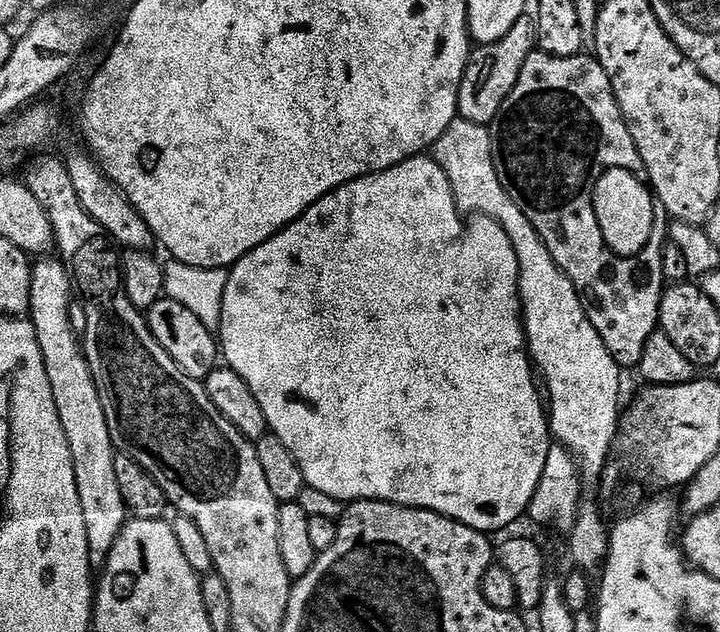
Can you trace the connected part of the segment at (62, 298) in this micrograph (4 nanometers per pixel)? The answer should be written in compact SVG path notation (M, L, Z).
M40 258L33 263L27 315L38 338L38 350L42 350L42 362L46 362L46 378L50 378L58 419L66 433L66 442L70 442L74 478L78 482L78 502L82 502L82 518L86 522L90 562L93 569L100 570L108 563L114 542L118 542L130 513L126 502L122 502L122 490L118 490L114 474L114 458L118 449L110 438L110 426L106 426L102 397L98 395L98 386L94 386L94 374L90 374L81 337L71 325L70 312L74 305L72 279L68 276L65 261L48 259L52 258Z

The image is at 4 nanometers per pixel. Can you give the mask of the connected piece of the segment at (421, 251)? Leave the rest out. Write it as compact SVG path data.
M428 154L412 156L398 166L390 166L381 172L371 172L368 176L359 176L358 179L343 184L341 188L336 188L318 202L311 204L295 222L288 224L278 234L274 234L269 240L262 242L262 246L250 250L250 254L246 254L237 264L232 265L226 282L226 294L222 298L222 318L218 329L218 343L223 363L245 380L246 385L250 386L251 393L258 400L262 414L268 423L267 431L271 435L282 438L286 450L290 450L290 454L294 454L298 466L302 466L304 483L307 487L322 490L322 494L330 494L330 498L338 498L345 502L385 500L391 504L401 504L407 508L425 508L462 522L479 532L493 534L492 532L500 532L503 528L510 527L519 516L523 517L527 513L530 502L534 498L534 490L538 490L538 478L542 478L542 469L546 466L546 454L552 449L554 441L550 435L550 416L546 411L546 404L542 399L537 377L534 375L534 365L530 359L524 335L524 321L520 306L518 254L514 254L514 246L510 242L506 230L502 230L502 226L491 220L489 216L473 215L469 219L472 221L465 228L460 219L462 216L457 209L450 182L446 178L442 166L438 166L438 162Z

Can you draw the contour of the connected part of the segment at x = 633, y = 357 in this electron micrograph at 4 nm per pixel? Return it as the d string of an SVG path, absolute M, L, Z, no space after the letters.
M539 50L532 52L530 58L526 58L526 66L522 66L522 74L518 74L518 82L514 86L514 90L510 90L510 98L506 98L506 102L502 102L502 110L498 110L498 114L493 118L490 131L492 133L492 149L494 150L494 170L498 170L498 182L502 182L502 186L506 186L506 194L510 194L510 198L514 198L514 202L518 202L518 210L522 210L522 214L526 214L526 218L530 218L530 222L534 226L534 230L538 230L542 242L546 242L556 265L568 275L570 282L574 282L576 291L580 293L580 299L584 301L584 306L588 309L590 322L594 326L594 330L598 330L602 342L606 342L606 350L610 350L614 362L620 365L621 369L635 369L642 358L642 350L646 350L646 338L650 338L650 334L658 331L660 300L664 297L666 287L664 271L662 270L662 250L669 239L670 217L665 208L658 206L654 210L653 233L650 234L650 240L646 243L645 248L636 256L620 257L618 253L612 252L603 240L602 230L599 229L598 218L595 217L594 202L592 201L592 188L595 186L596 180L610 167L624 167L626 170L637 174L644 171L644 163L638 154L638 146L626 126L622 110L614 98L614 90L610 86L610 78L606 78L606 70L602 70L599 60L588 54L562 58L561 56L551 56Z

